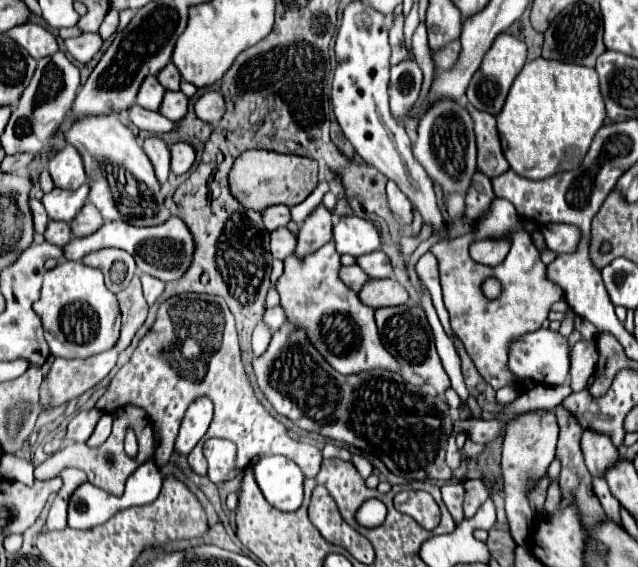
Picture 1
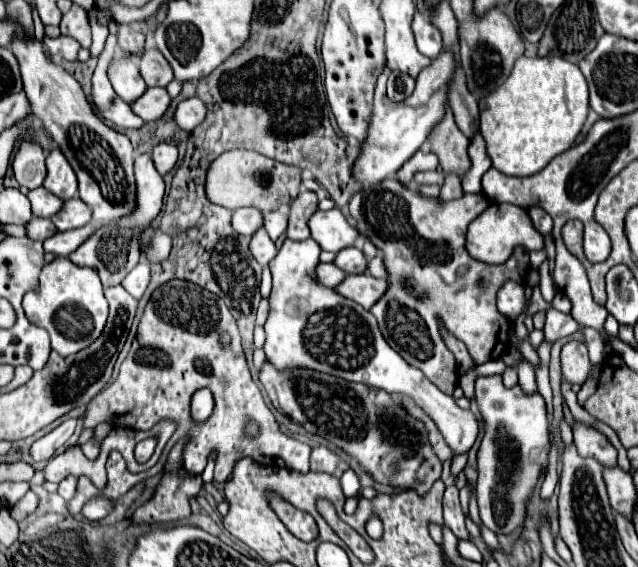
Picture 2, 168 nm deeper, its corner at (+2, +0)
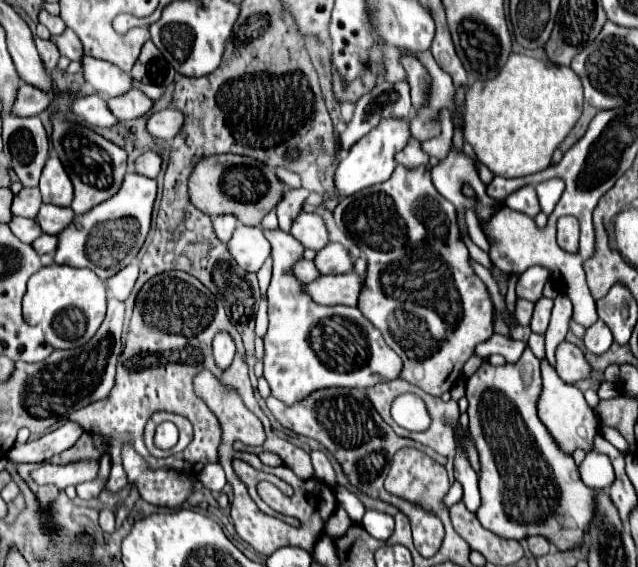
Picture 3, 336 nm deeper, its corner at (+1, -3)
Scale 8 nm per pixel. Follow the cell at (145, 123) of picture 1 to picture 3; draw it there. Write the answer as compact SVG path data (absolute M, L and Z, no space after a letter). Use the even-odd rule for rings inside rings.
M86 95L86 97L76 99L70 105L70 111L77 120L91 129L97 127L110 128L118 123L106 105L106 99L102 99L100 95Z

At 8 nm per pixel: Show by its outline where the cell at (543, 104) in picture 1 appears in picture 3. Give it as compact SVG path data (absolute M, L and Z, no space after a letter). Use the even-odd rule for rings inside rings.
M510 53L504 69L492 81L476 81L466 91L464 139L472 145L476 159L500 177L524 177L550 165L550 157L582 115L582 83L570 67L556 67L526 55Z

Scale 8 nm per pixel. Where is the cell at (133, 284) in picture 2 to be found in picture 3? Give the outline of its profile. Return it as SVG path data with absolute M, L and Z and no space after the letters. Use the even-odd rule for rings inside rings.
M130 263L128 267L120 269L120 273L112 275L110 279L106 279L106 287L110 289L110 293L112 293L116 299L124 301L124 299L130 295L130 291L132 291L136 279L138 279L138 265L136 265L136 263Z

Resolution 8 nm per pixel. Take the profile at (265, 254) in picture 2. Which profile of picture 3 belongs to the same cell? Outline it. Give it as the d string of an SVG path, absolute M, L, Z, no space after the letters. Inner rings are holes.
M238 225L232 233L232 239L226 243L232 259L246 271L258 271L262 263L270 257L270 245L262 235L260 227Z

